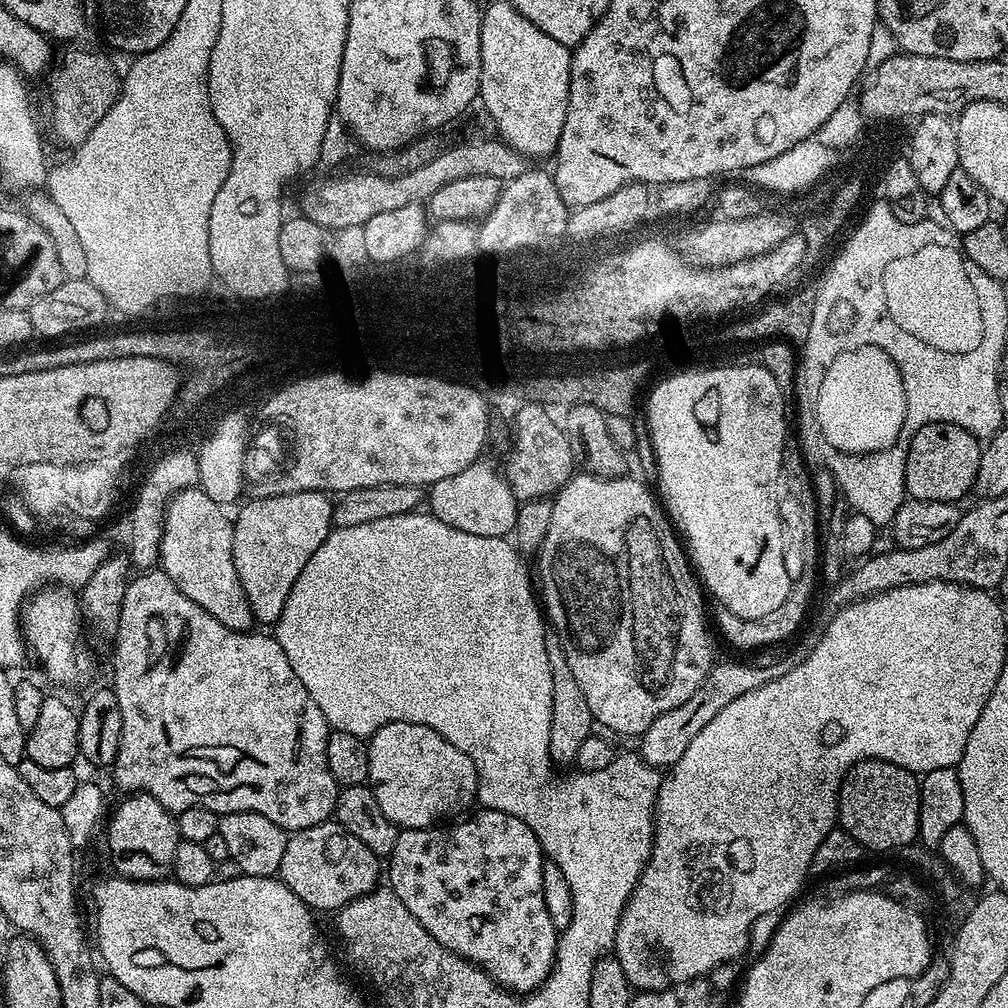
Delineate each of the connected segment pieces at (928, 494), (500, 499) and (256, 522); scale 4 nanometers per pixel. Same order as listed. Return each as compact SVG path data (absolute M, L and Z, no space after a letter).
M924 424L912 435L912 441L906 454L904 471L904 491L911 499L929 500L930 502L960 502L967 492L973 491L980 465L982 444L977 436L970 434L957 424Z
M484 463L471 464L462 474L431 484L426 492L426 504L429 504L431 515L446 522L446 526L466 530L466 534L507 537L516 527L518 501L503 475Z
M291 492L281 496L261 495L260 500L252 500L249 504L239 505L240 513L235 513L232 533L234 534L234 570L238 570L238 582L242 590L246 590L246 598L250 602L253 621L260 620L268 626L275 625L282 614L282 606L286 606L286 598L290 598L290 590L294 582L298 582L298 574L302 574L302 566L310 562L310 554L326 542L334 525L332 522L333 501L322 492Z

